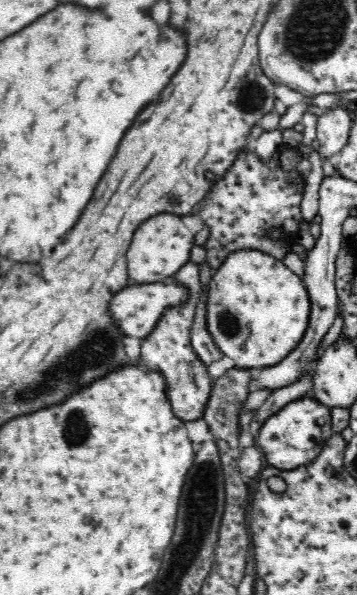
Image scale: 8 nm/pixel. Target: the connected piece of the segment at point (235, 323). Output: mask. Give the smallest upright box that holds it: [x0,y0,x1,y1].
[206,250,311,371]

